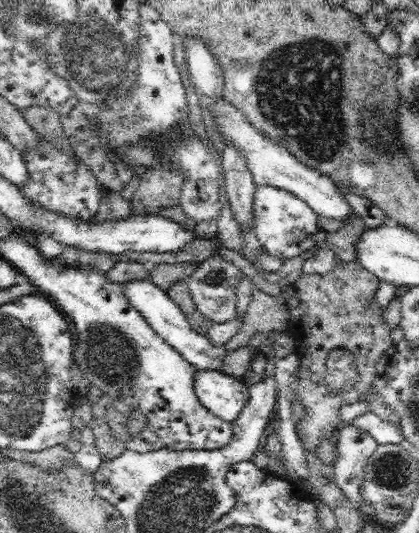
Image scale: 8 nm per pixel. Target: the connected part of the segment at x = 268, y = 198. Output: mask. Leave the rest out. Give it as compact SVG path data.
M258 186L253 199L251 229L266 251L284 261L297 257L308 249L320 249L326 243L327 232L316 224L317 216L317 213L296 195L272 186Z

